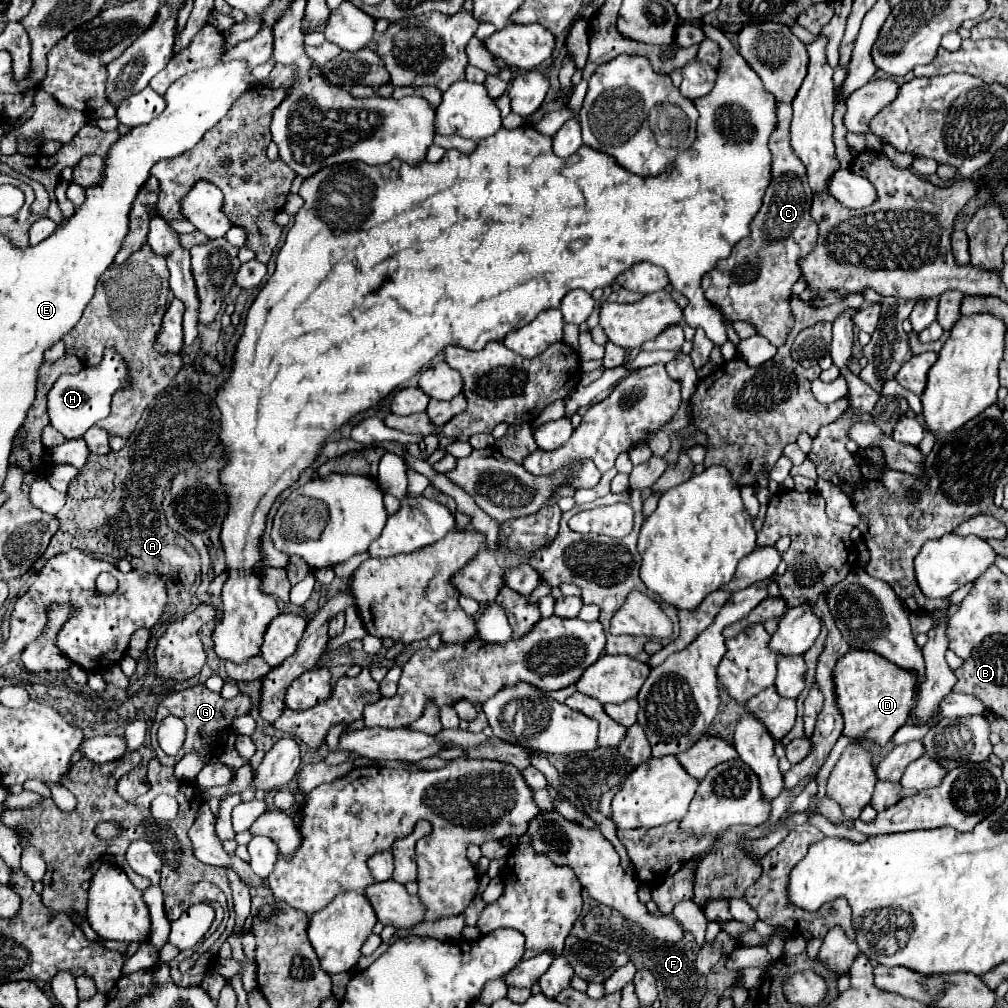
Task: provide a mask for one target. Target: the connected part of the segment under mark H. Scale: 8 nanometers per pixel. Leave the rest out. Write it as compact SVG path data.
M105 350L103 362L97 368L85 366L79 374L63 374L55 386L49 392L49 402L47 402L47 412L51 418L51 424L67 438L81 438L91 426L95 426L99 420L109 416L109 406L113 392L119 388L129 386L129 378L125 374L125 364L117 352Z

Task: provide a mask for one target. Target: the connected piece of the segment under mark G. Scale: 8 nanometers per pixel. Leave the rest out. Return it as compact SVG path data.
M197 684L197 686L185 688L185 690L173 692L173 694L169 694L169 696L159 704L157 716L155 716L153 726L151 726L151 746L153 746L157 758L159 758L159 762L161 762L163 766L175 766L175 764L177 764L177 758L175 758L175 756L167 756L167 754L159 748L159 744L157 744L157 728L159 728L159 722L161 722L165 716L173 714L173 716L181 718L181 720L185 722L185 726L187 726L187 730L185 730L187 738L185 738L185 744L183 744L183 748L181 748L181 754L185 754L185 752L197 748L203 756L207 756L209 752L215 750L213 740L217 738L217 732L225 730L235 716L247 714L249 708L251 708L251 700L249 700L245 694L237 694L235 698L225 700L225 698L221 698L217 692L211 692L205 684Z

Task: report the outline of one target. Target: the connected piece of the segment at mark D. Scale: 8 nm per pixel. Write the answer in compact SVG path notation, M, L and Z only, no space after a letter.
M851 650L841 656L833 670L833 684L837 706L845 722L843 734L847 738L865 738L879 746L885 746L909 718L915 696L913 676L909 676L909 672L901 672L901 668L897 668L895 664L881 660L881 656L877 656L875 652Z

